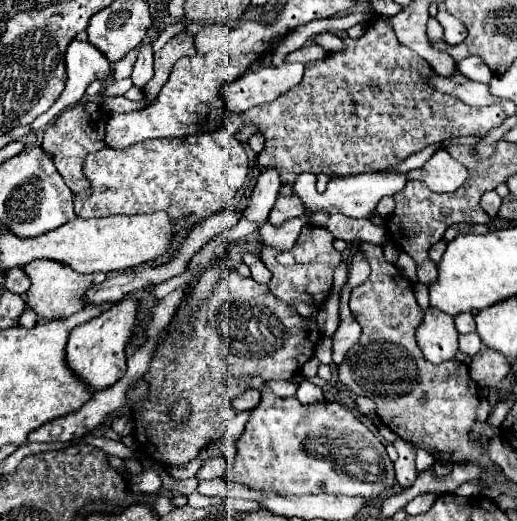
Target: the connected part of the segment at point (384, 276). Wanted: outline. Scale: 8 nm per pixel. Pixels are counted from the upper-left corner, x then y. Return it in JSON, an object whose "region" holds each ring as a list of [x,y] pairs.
{"region":[[[360,243],[358,249],[370,263],[370,277],[350,293],[350,311],[362,325],[362,337],[358,349],[350,349],[338,365],[340,383],[354,395],[374,399],[384,425],[414,447],[436,455],[436,461],[454,465],[480,459],[482,443],[472,439],[480,389],[470,379],[468,365],[460,361],[432,365],[424,359],[416,347],[416,329],[424,313],[416,303],[412,285],[384,259],[382,245]]]}

